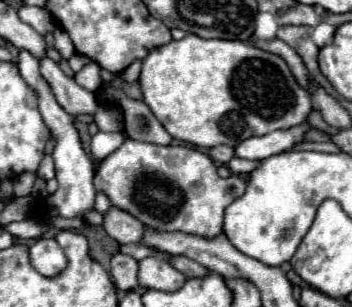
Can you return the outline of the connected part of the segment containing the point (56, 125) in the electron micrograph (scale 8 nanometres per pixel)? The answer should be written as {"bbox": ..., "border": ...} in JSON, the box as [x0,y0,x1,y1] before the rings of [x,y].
{"bbox":[16,50,96,218],"border":[[[20,50],[16,64],[20,68],[20,76],[24,78],[24,82],[36,92],[36,96],[38,96],[38,110],[40,110],[40,114],[44,118],[44,124],[50,128],[52,140],[56,142],[52,158],[54,158],[54,166],[56,166],[58,190],[52,196],[48,196],[48,200],[46,200],[48,214],[52,214],[52,216],[60,214],[64,218],[84,216],[84,212],[94,208],[94,196],[96,196],[96,190],[94,190],[94,184],[92,184],[92,178],[94,178],[92,158],[82,148],[78,130],[74,126],[74,118],[56,102],[56,98],[54,98],[54,94],[50,90],[50,84],[40,76],[38,58],[32,56],[28,50]]]}

